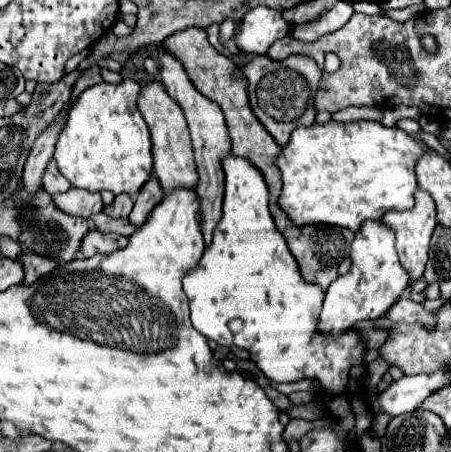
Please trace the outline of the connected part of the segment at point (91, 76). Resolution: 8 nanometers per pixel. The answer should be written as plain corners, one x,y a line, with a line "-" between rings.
92,65
88,69
84,69
84,75
80,75
80,79
76,81
76,87
72,89
72,95
80,95
84,89
96,85
96,83
102,83
102,77
100,77
100,67
98,65

